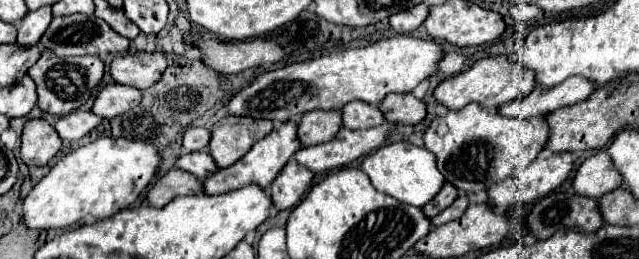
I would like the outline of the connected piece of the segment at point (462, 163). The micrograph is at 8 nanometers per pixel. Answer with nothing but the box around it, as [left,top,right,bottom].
[423,105,547,191]

